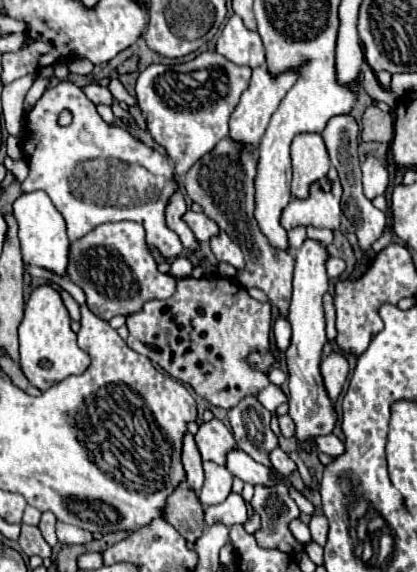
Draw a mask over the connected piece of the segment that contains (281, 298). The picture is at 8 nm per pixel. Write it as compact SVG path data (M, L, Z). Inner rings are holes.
M222 139L214 151L196 161L190 171L184 175L184 189L188 197L198 203L204 213L216 221L216 225L242 249L246 257L246 267L236 273L242 287L258 287L268 295L268 303L278 309L282 317L288 315L288 305L292 297L292 269L294 257L290 253L272 249L260 229L256 229L256 219L252 217L254 197L252 197L252 181L256 177L256 153L248 157L248 153L240 153L232 141Z

